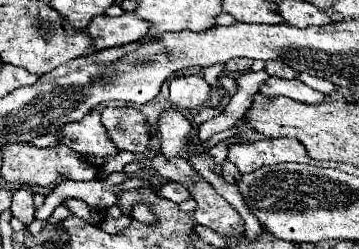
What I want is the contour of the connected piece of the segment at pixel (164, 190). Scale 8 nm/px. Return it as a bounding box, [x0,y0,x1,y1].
[158,183,191,204]

